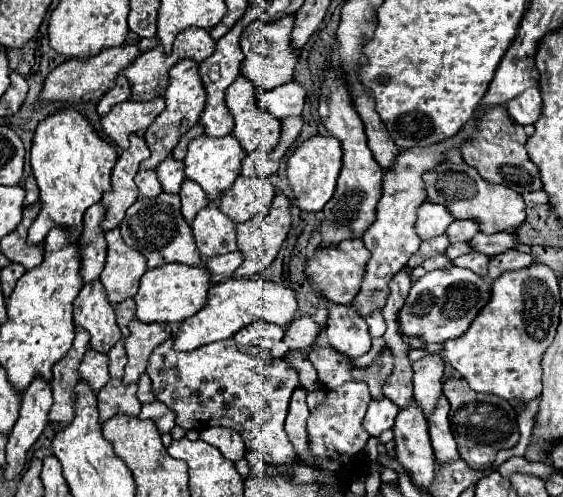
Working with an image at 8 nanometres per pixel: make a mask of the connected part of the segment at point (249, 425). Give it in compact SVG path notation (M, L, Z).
M166 339L162 345L158 345L158 347L154 349L154 353L150 355L146 373L148 373L150 379L152 379L152 391L154 391L156 399L162 401L164 405L168 405L172 411L176 411L176 425L180 425L180 427L184 427L184 429L198 429L198 431L200 431L200 429L206 429L206 427L216 427L216 425L220 425L220 427L230 427L230 429L236 429L236 431L242 435L242 439L244 439L244 443L246 443L246 447L248 447L250 451L260 451L260 453L270 455L270 457L264 457L268 463L284 465L284 463L288 463L288 461L294 459L296 453L294 453L294 447L292 447L292 443L290 443L290 439L288 439L288 435L286 435L286 431L284 431L284 419L286 419L286 413L288 413L290 395L292 395L292 391L300 385L300 381L298 381L298 373L296 373L292 367L288 367L288 365L284 363L284 359L274 359L274 363L264 363L260 357L242 353L242 351L236 347L234 341L216 341L216 343L208 343L208 345L204 345L204 347L198 347L198 349L194 349L194 351L176 351L172 343L174 343L174 339Z

